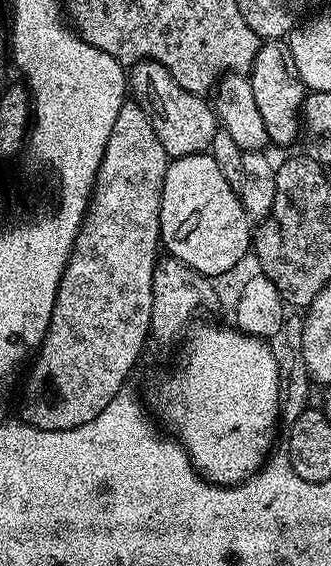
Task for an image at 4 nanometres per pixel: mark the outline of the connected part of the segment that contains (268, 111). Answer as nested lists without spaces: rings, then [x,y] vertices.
[[[267,40],[262,43],[249,71],[253,97],[257,100],[257,109],[261,112],[261,120],[265,120],[265,132],[268,143],[276,142],[279,146],[287,146],[301,134],[301,115],[305,87],[299,78],[297,68],[293,64],[291,49],[286,41]]]

